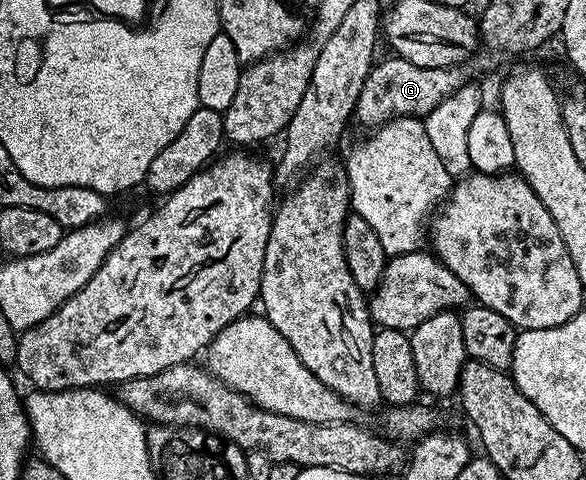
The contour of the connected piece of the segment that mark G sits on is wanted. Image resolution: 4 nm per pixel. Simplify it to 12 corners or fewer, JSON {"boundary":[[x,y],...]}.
{"boundary":[[471,64],[374,66],[354,117],[378,128],[423,118],[472,77]]}

